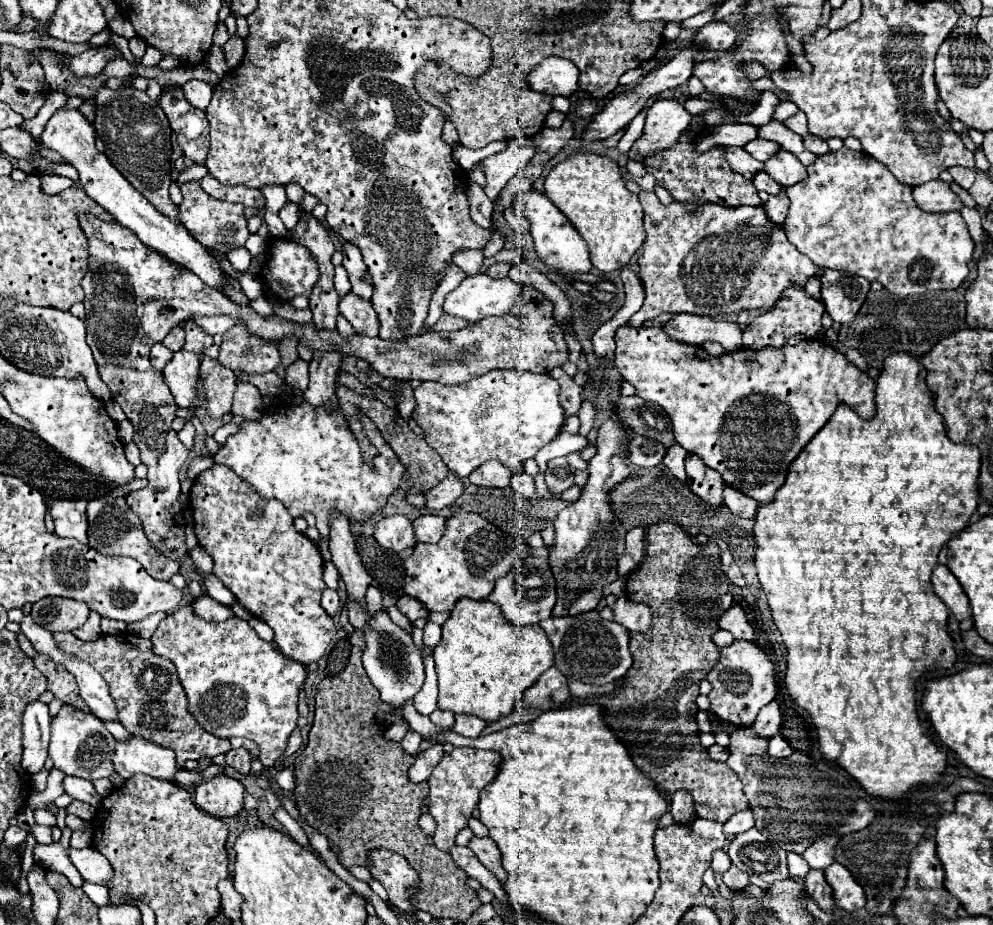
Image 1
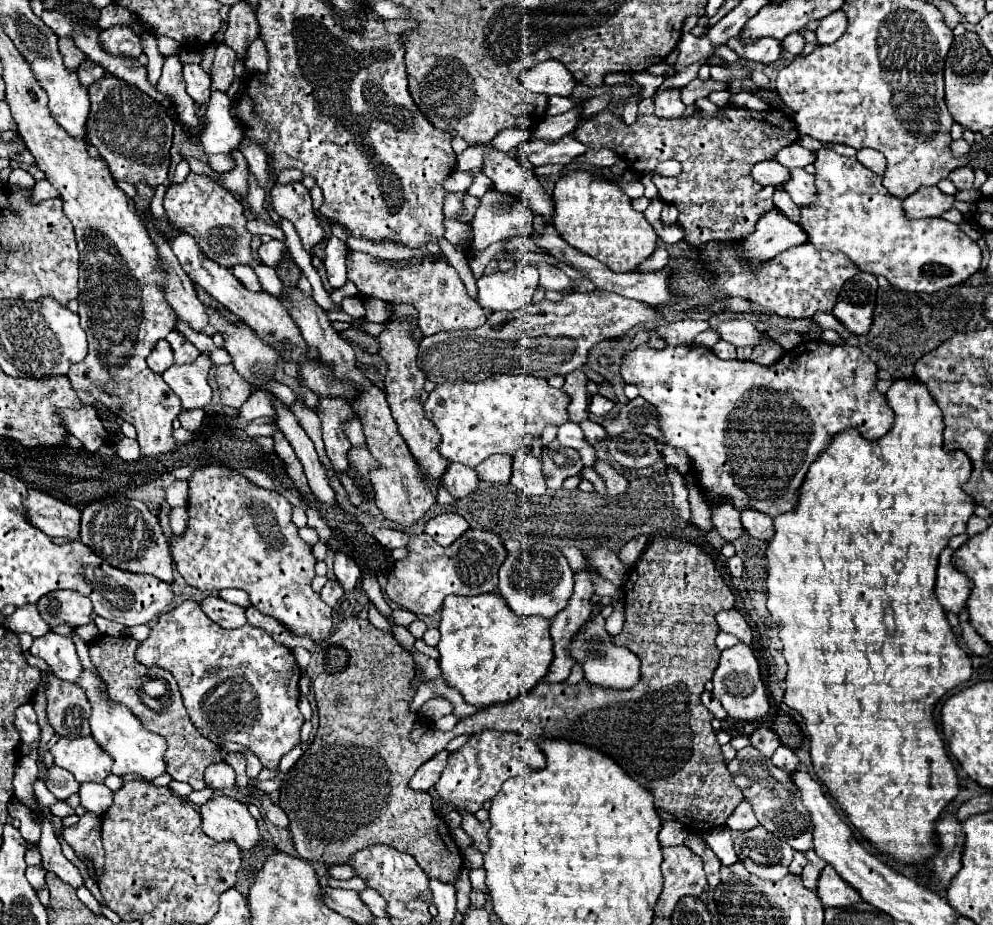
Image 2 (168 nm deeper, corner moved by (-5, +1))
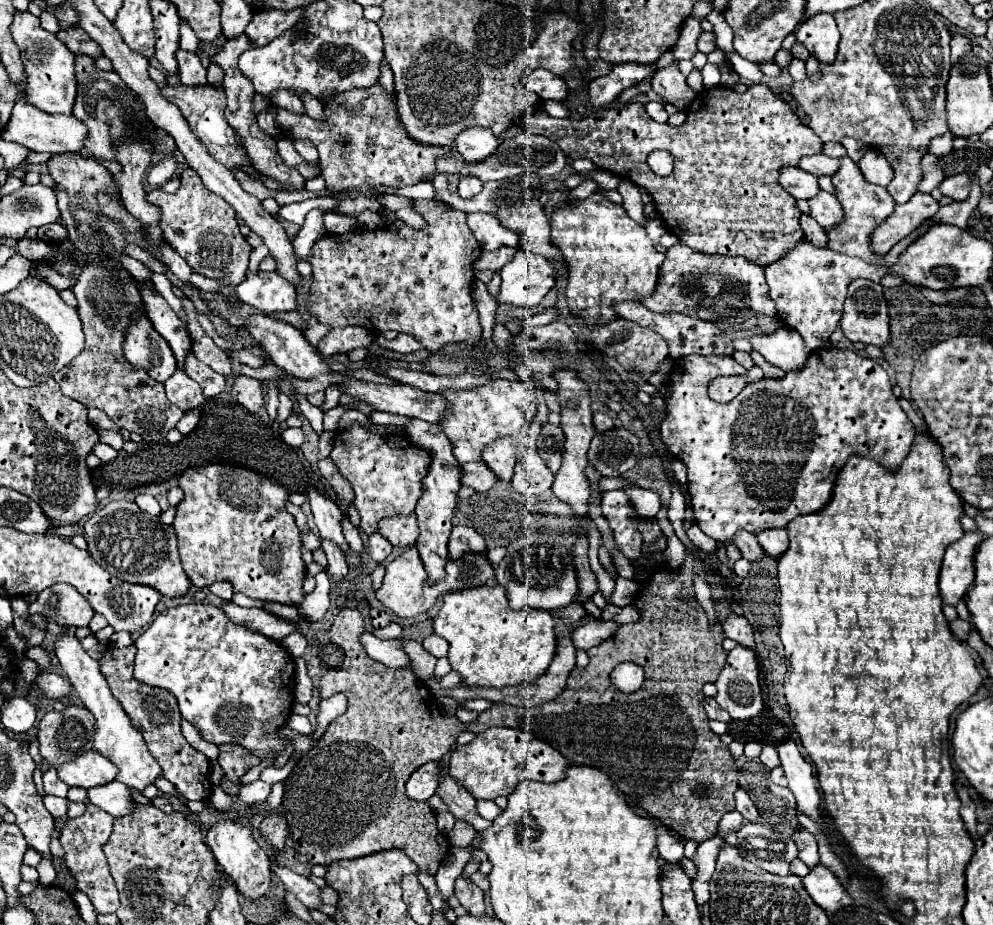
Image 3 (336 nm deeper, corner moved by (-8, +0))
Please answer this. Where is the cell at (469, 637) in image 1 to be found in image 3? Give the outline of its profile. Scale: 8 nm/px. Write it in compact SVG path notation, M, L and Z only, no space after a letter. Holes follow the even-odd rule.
M498 584L446 594L444 606L434 618L434 632L450 642L450 666L470 688L504 688L536 682L544 676L556 652L552 614L534 608L524 612L512 610L504 588Z

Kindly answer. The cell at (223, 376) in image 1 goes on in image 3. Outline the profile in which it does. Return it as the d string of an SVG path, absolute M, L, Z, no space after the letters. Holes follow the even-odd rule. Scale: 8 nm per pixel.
M244 374L236 376L234 386L230 390L230 396L242 404L246 410L250 412L258 412L264 406L264 398L262 398L262 382L248 378Z

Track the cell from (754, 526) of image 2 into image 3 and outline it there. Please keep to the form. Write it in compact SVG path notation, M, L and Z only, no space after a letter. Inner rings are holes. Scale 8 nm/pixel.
M766 528L766 530L760 530L756 534L760 546L764 548L766 554L770 556L780 556L780 552L784 552L784 548L788 548L788 534L784 528Z

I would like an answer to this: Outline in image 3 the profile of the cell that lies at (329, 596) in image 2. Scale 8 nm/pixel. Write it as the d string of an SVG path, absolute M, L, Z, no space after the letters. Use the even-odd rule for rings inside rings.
M322 540L322 548L324 548L326 556L328 556L328 574L330 574L330 580L338 586L338 584L342 584L342 580L348 574L348 564L346 564L342 552L336 548L336 544L328 544L328 540Z

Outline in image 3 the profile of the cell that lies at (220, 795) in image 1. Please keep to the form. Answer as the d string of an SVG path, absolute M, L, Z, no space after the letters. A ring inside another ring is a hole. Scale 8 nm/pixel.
M222 818L206 830L206 844L214 852L220 868L224 868L224 872L234 880L236 888L242 894L256 900L258 896L268 892L268 888L270 888L270 856L258 844L254 832L248 826L242 826L240 822Z

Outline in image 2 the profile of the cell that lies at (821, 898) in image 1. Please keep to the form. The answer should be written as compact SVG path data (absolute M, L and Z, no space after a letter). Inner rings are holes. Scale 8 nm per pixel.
M807 851L805 857L807 857L807 865L805 865L801 877L803 877L803 881L805 881L805 887L809 887L811 891L815 891L817 879L819 879L819 875L821 875L821 871L823 871L823 867L825 867L827 863L825 863L823 859L819 859L819 857L815 855L815 851Z

